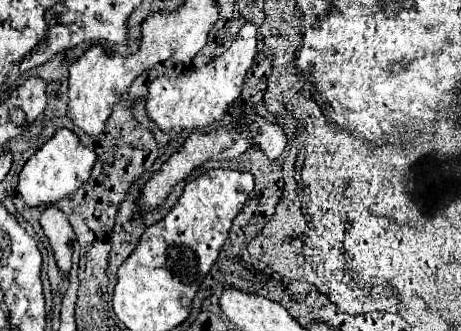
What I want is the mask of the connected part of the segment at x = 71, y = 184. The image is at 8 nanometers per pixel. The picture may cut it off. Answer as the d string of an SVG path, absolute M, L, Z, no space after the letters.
M57 129L55 135L37 149L37 153L25 163L23 171L19 173L19 195L29 207L55 205L63 197L69 197L73 191L77 191L89 179L95 159L95 151L87 149L73 131Z

